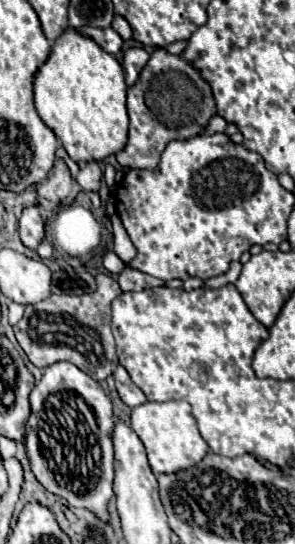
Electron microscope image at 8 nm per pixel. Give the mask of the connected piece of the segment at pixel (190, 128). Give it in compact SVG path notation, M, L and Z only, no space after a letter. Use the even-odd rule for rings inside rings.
M156 48L150 60L142 68L134 86L128 88L128 116L130 132L128 144L116 154L116 160L124 168L144 168L158 170L162 150L172 140L188 140L200 136L210 118L216 114L216 102L210 84L200 76L200 72L190 66L182 56L170 54L164 48ZM154 84L152 108L148 106L148 90Z

